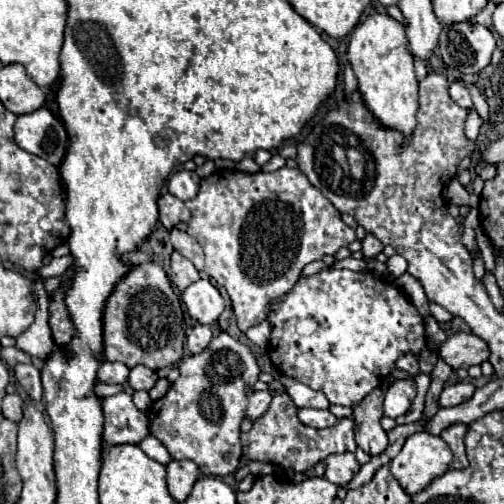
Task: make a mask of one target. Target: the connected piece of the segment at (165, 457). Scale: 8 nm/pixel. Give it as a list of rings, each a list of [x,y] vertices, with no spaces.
[[[152,434],[146,436],[138,446],[140,446],[150,458],[154,458],[156,462],[160,462],[160,464],[164,464],[164,466],[172,460],[172,456],[170,456],[170,452],[166,450],[166,446],[164,446],[158,438],[154,438]]]

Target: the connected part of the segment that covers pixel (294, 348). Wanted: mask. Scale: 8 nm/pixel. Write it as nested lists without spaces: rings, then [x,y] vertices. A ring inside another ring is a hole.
[[[324,270],[324,272],[318,272],[314,276],[308,276],[308,278],[300,278],[298,284],[292,288],[292,292],[288,292],[284,298],[276,300],[270,304],[270,312],[268,312],[268,320],[272,324],[272,338],[270,338],[270,344],[268,344],[268,352],[270,352],[270,358],[272,358],[272,364],[274,368],[284,374],[284,376],[290,376],[290,378],[296,378],[304,384],[308,384],[310,388],[314,390],[320,390],[326,394],[326,398],[330,400],[330,404],[340,404],[340,406],[356,406],[368,392],[372,392],[380,380],[384,376],[388,376],[394,366],[396,366],[396,360],[400,356],[404,356],[406,352],[422,352],[422,348],[426,346],[426,332],[424,332],[424,322],[422,322],[422,316],[418,314],[418,310],[412,306],[412,302],[400,292],[398,286],[394,286],[392,282],[388,280],[382,280],[382,278],[376,278],[370,270],[364,270],[364,272],[352,272],[352,270]]]

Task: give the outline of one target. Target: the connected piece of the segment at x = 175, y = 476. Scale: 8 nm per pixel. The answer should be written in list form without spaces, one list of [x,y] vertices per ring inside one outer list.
[[[172,460],[168,466],[168,490],[176,502],[184,502],[200,478],[200,470],[192,460]]]

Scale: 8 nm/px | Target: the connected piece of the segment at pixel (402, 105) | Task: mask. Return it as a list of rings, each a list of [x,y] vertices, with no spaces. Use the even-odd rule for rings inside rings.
[[[370,14],[366,20],[356,24],[348,44],[348,60],[356,74],[358,92],[362,94],[366,108],[384,128],[402,132],[404,144],[416,128],[418,110],[418,80],[414,76],[414,62],[406,44],[404,28],[400,28],[400,22],[388,14]]]

